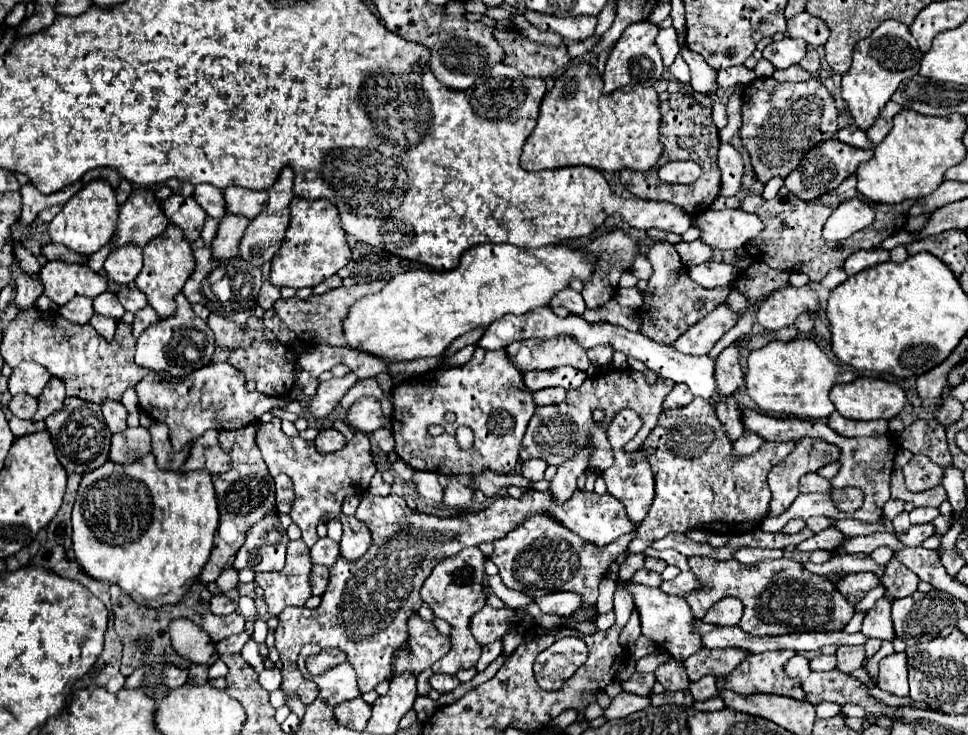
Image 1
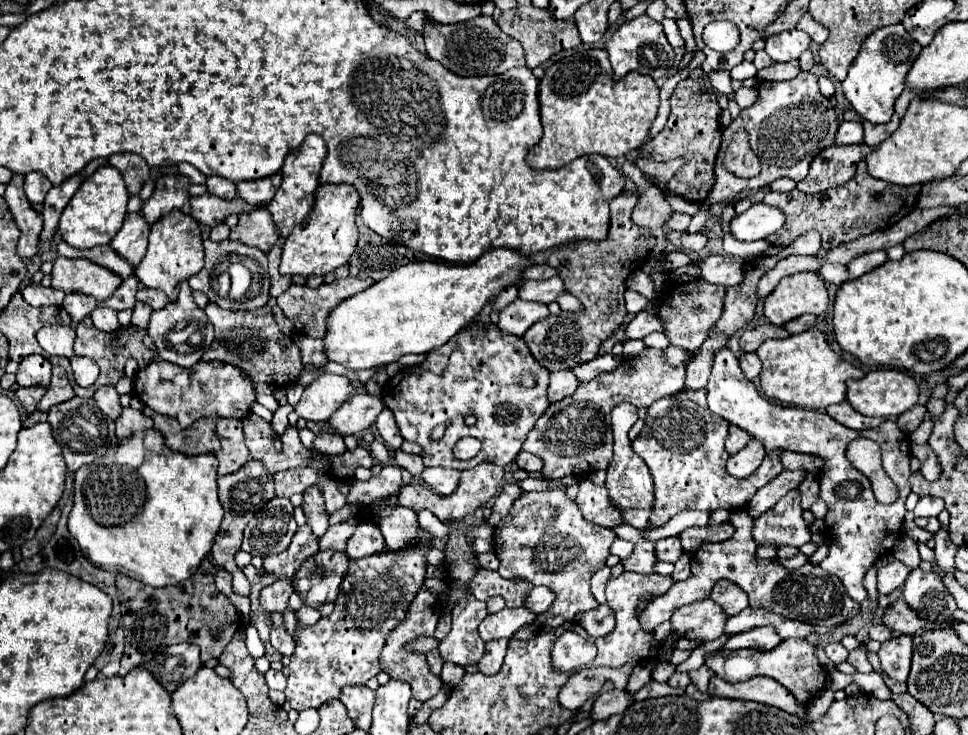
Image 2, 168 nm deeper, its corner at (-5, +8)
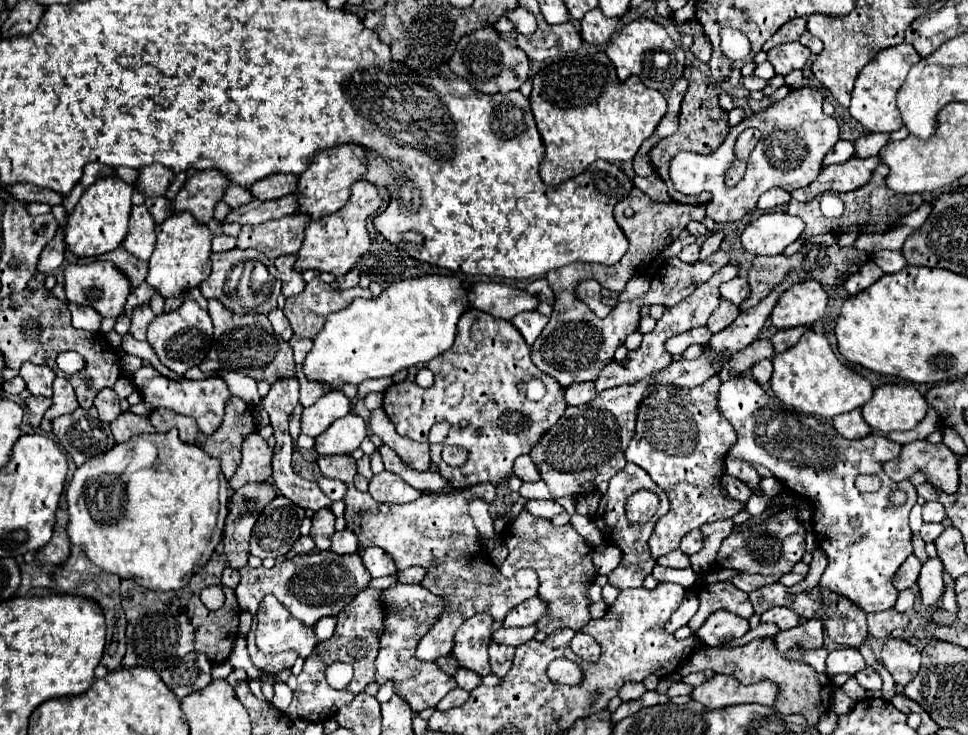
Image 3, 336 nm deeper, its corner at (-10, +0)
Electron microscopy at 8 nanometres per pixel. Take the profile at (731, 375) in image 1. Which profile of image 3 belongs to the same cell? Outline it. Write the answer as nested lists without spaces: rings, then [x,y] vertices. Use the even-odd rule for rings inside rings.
[[[761,360],[759,364],[755,364],[751,368],[751,376],[755,378],[755,382],[759,384],[767,384],[771,380],[771,372],[773,372],[773,366],[771,366],[771,360]]]

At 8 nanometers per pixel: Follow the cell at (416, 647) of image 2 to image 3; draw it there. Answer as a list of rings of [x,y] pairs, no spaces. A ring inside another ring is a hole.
[[[319,456],[317,464],[325,476],[339,478],[347,484],[345,520],[347,528],[359,538],[359,550],[379,546],[393,556],[399,570],[415,564],[427,568],[427,576],[421,584],[443,598],[443,616],[439,618],[439,624],[435,624],[435,628],[431,628],[431,632],[427,632],[427,636],[419,642],[415,652],[417,660],[433,662],[441,656],[449,656],[455,630],[477,612],[489,612],[495,620],[503,620],[517,604],[537,596],[539,580],[535,570],[525,568],[521,574],[503,578],[499,568],[491,564],[485,546],[479,544],[479,536],[469,514],[469,504],[473,498],[481,498],[491,506],[497,498],[495,484],[483,482],[471,488],[453,488],[447,494],[423,494],[409,504],[379,504],[369,492],[359,492],[353,488],[357,470],[353,456]]]

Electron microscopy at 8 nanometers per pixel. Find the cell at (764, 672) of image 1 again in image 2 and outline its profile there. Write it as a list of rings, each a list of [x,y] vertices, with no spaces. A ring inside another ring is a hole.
[[[798,638],[784,640],[778,648],[768,652],[758,652],[752,648],[734,650],[734,652],[730,650],[708,652],[704,664],[728,682],[744,682],[754,676],[770,676],[778,680],[786,690],[790,690],[792,696],[798,700],[798,704],[806,704],[814,694],[818,694],[826,686],[826,670],[814,656],[814,644],[810,644],[808,640],[798,640]]]

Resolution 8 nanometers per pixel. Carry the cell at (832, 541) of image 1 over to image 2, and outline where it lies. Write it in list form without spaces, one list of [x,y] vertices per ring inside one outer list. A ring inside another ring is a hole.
[[[790,490],[772,510],[754,520],[752,538],[758,546],[796,546],[800,548],[810,540],[810,530],[802,518],[800,492]]]

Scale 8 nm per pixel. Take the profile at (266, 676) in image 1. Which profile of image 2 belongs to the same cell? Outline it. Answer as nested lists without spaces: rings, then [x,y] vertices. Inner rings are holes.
[[[270,668],[264,676],[266,676],[266,682],[268,682],[270,688],[274,688],[274,690],[284,690],[286,688],[286,676],[282,672],[276,672],[276,670]]]

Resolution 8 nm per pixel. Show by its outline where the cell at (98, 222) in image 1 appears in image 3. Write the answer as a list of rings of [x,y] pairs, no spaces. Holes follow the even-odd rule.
[[[113,176],[99,178],[93,186],[89,186],[83,192],[73,214],[69,216],[67,230],[65,230],[67,248],[79,258],[81,256],[99,256],[99,254],[107,254],[107,252],[119,248],[123,238],[127,236],[127,222],[129,222],[129,212],[133,206],[131,196],[133,196],[133,186],[125,184],[123,180],[113,178]]]

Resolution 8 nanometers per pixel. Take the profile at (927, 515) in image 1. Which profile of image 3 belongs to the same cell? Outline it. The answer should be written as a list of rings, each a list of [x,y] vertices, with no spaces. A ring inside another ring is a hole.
[[[927,502],[923,506],[923,520],[925,522],[943,522],[945,518],[945,508],[939,502]]]

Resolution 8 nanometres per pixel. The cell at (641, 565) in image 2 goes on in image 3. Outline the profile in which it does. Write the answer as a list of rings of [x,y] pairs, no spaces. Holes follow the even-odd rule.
[[[627,462],[627,466],[625,466],[623,470],[619,470],[619,472],[615,474],[615,478],[611,478],[609,488],[607,488],[607,492],[601,496],[599,508],[597,508],[595,516],[593,516],[593,522],[595,522],[597,528],[603,532],[603,536],[609,536],[609,540],[611,540],[617,548],[623,550],[623,560],[621,560],[621,564],[609,574],[609,584],[613,584],[613,586],[619,588],[619,590],[643,586],[645,576],[651,574],[651,570],[653,570],[653,566],[655,566],[655,558],[651,556],[651,550],[649,550],[647,540],[649,540],[649,536],[651,536],[651,532],[653,532],[655,522],[667,512],[667,508],[669,508],[667,496],[657,488],[657,484],[649,478],[649,474],[647,474],[643,468],[639,468],[637,464]],[[639,490],[649,490],[649,492],[655,492],[655,494],[659,496],[659,510],[657,510],[655,516],[653,516],[649,522],[645,522],[645,524],[633,524],[633,522],[627,520],[627,514],[625,514],[625,502],[627,502],[627,498],[629,498],[631,494],[639,492]]]

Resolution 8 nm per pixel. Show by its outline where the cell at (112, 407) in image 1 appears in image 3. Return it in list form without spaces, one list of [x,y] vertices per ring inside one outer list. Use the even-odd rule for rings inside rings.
[[[103,388],[95,398],[95,408],[97,408],[99,418],[103,422],[113,422],[121,414],[119,396],[115,394],[115,390],[113,388]]]

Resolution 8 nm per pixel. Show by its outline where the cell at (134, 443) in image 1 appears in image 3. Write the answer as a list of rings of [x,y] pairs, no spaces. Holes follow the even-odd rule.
[[[123,412],[117,420],[111,422],[111,432],[113,432],[115,440],[117,440],[117,442],[127,442],[127,440],[131,440],[135,434],[145,432],[145,426],[147,426],[147,430],[153,428],[153,426],[149,426],[149,422],[143,420],[143,418],[145,418],[145,416],[139,416],[139,414],[133,414],[133,412]]]

